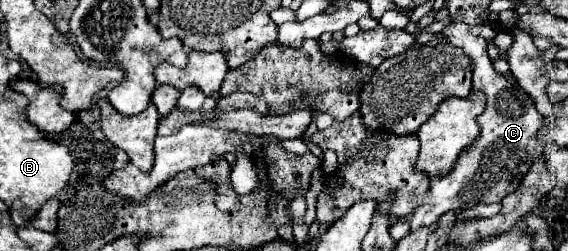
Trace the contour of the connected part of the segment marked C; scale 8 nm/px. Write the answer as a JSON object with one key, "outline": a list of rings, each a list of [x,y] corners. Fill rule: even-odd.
{"outline":[[[450,23],[448,27],[444,27],[444,33],[446,33],[450,43],[454,43],[456,47],[460,47],[468,55],[468,59],[472,63],[472,75],[474,75],[472,89],[486,95],[486,109],[478,117],[478,123],[482,127],[480,129],[480,139],[470,147],[470,151],[464,151],[464,155],[460,155],[460,159],[456,161],[456,167],[444,179],[434,179],[432,181],[430,191],[426,195],[426,203],[420,205],[410,217],[410,229],[412,231],[416,231],[420,227],[430,227],[432,223],[438,221],[438,217],[444,211],[454,211],[454,209],[462,209],[462,207],[474,207],[478,203],[488,203],[488,201],[490,203],[500,203],[508,193],[516,191],[516,187],[522,183],[522,179],[528,173],[534,159],[538,159],[544,153],[544,145],[538,139],[538,129],[542,127],[540,113],[536,111],[532,99],[522,91],[522,87],[518,87],[518,83],[514,79],[508,79],[508,77],[494,71],[494,67],[492,67],[492,63],[488,59],[488,53],[486,53],[486,39],[474,37],[466,23]],[[482,173],[490,173],[490,185],[484,183]]]}

